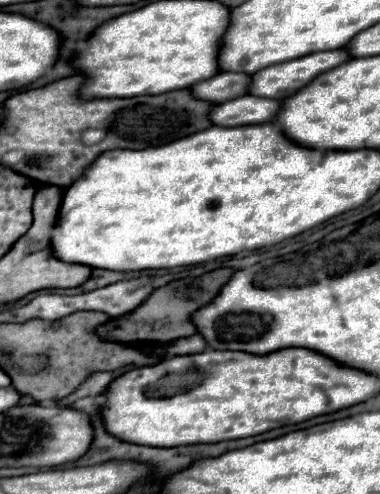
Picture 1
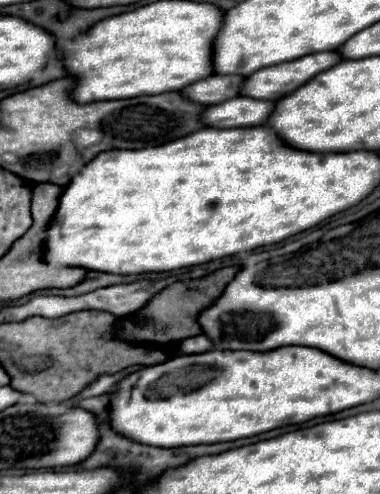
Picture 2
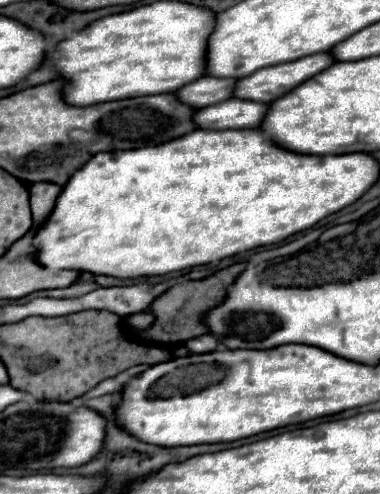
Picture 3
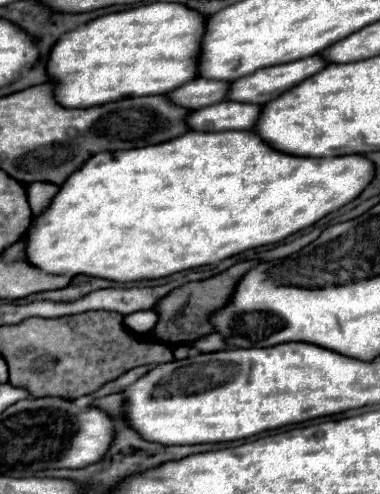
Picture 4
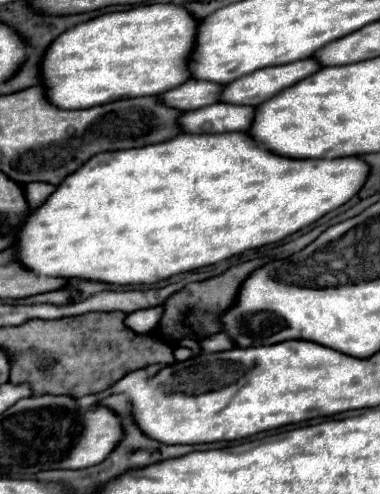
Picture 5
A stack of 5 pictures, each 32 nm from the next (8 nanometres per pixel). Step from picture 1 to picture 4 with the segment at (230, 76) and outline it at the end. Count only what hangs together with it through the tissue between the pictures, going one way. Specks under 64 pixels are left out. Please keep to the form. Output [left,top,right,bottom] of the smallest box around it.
[166,80,230,110]

